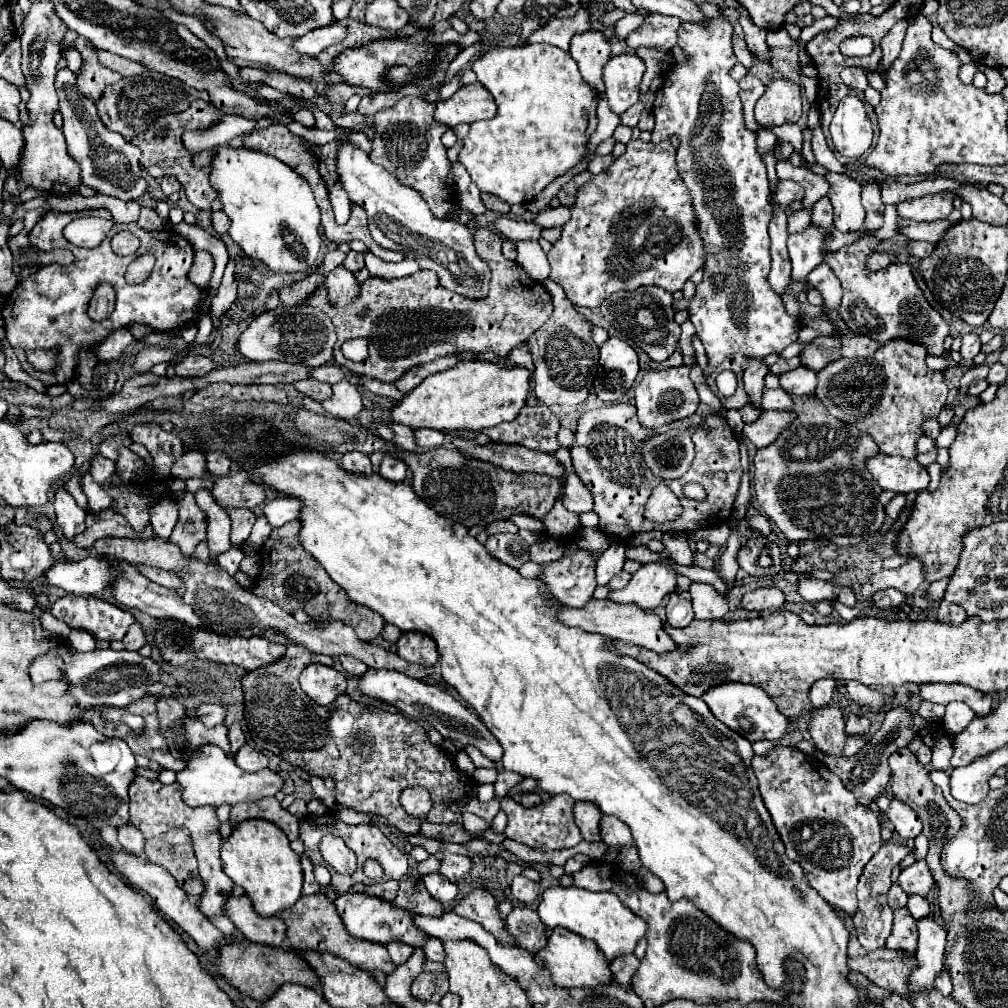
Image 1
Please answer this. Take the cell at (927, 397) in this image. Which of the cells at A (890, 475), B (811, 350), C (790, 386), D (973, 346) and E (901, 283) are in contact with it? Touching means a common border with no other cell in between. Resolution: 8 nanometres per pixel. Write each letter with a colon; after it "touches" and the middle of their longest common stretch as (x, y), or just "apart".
A: touches (896, 456)
B: touches (828, 363)
C: touches (816, 382)
D: apart
E: touches (908, 341)

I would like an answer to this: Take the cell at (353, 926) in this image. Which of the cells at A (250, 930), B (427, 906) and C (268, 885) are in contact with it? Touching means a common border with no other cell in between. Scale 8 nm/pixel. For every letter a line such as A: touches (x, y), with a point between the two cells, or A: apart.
A: apart
B: touches (403, 908)
C: apart

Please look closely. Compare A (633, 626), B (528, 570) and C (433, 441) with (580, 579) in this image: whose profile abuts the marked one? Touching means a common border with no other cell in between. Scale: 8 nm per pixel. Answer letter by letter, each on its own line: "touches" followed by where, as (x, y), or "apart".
A: touches (578, 607)
B: touches (543, 572)
C: apart

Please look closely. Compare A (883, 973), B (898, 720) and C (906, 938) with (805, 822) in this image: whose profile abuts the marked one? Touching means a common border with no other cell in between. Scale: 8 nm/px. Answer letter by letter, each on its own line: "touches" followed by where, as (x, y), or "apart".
A: touches (845, 913)
B: touches (843, 784)
C: apart

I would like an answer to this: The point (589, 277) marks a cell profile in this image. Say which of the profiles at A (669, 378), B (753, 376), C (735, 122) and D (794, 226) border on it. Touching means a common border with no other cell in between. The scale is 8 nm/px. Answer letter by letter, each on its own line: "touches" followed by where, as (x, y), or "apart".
A: apart
B: apart
C: touches (692, 207)
D: apart

